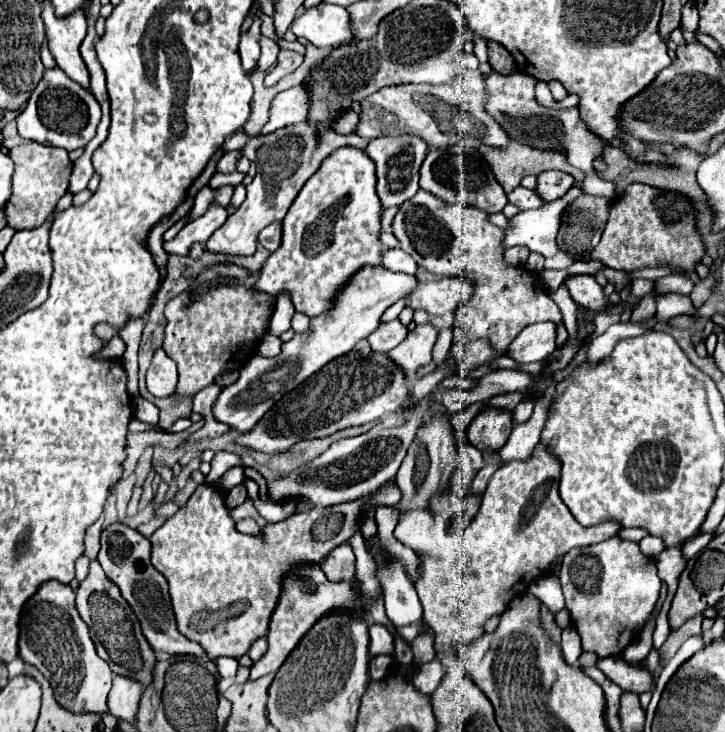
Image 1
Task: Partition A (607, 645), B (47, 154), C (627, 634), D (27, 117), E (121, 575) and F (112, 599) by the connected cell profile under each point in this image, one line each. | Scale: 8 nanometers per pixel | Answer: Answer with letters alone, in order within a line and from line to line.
A C
B
D
E
F

